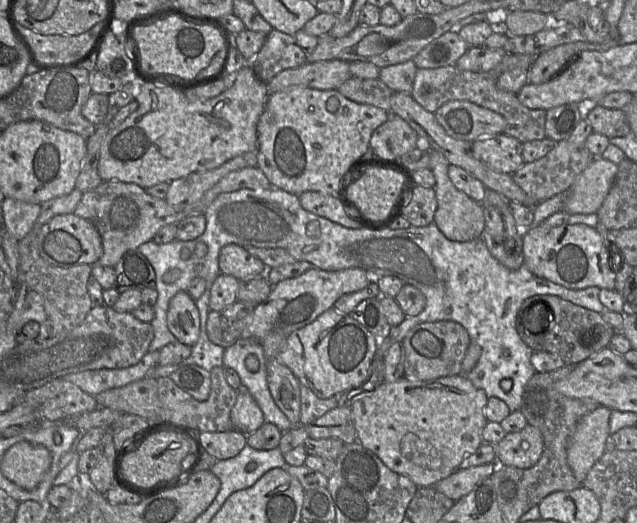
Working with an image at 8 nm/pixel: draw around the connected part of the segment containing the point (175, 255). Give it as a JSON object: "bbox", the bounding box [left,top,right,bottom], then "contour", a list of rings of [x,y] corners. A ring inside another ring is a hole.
{"bbox":[61,187,608,413],"contour":[[[272,187],[265,190],[240,189],[220,194],[208,206],[204,215],[206,218],[205,231],[193,240],[173,240],[166,244],[156,244],[151,240],[137,248],[148,259],[155,271],[156,290],[158,292],[157,302],[153,306],[154,318],[150,322],[154,331],[154,338],[143,358],[135,365],[126,368],[87,370],[65,375],[61,379],[69,381],[77,385],[84,392],[95,396],[106,390],[123,387],[149,376],[158,365],[159,350],[177,340],[167,326],[167,311],[170,300],[176,293],[188,291],[191,281],[196,277],[206,281],[204,293],[195,301],[200,314],[200,328],[201,325],[206,325],[210,311],[210,290],[215,279],[221,274],[219,269],[219,252],[222,247],[228,244],[250,245],[258,248],[283,248],[296,261],[307,261],[321,270],[338,271],[347,268],[360,268],[367,273],[370,281],[377,282],[381,277],[394,276],[406,284],[418,288],[426,299],[424,309],[418,315],[406,316],[399,325],[391,328],[389,335],[379,342],[378,356],[385,356],[388,349],[394,343],[402,343],[408,331],[415,325],[442,320],[455,321],[467,330],[470,341],[476,342],[482,349],[478,362],[467,375],[468,379],[476,388],[484,390],[488,398],[497,397],[504,401],[511,413],[520,410],[524,388],[529,379],[536,373],[530,361],[534,350],[523,342],[516,330],[517,312],[524,300],[533,295],[555,295],[578,306],[598,312],[601,315],[608,311],[599,300],[600,288],[593,286],[578,290],[569,289],[536,276],[524,264],[517,270],[508,269],[491,255],[482,237],[466,242],[452,241],[444,236],[434,222],[424,227],[410,226],[406,229],[389,228],[379,231],[363,228],[350,229],[306,211],[300,204],[299,196]],[[198,243],[205,243],[207,245],[208,250],[204,257],[198,257],[195,253],[195,247]],[[171,269],[178,269],[180,276],[175,282],[166,284],[163,281],[163,275]],[[506,378],[511,379],[513,382],[512,388],[508,392],[505,392],[500,385],[501,380]]]}

